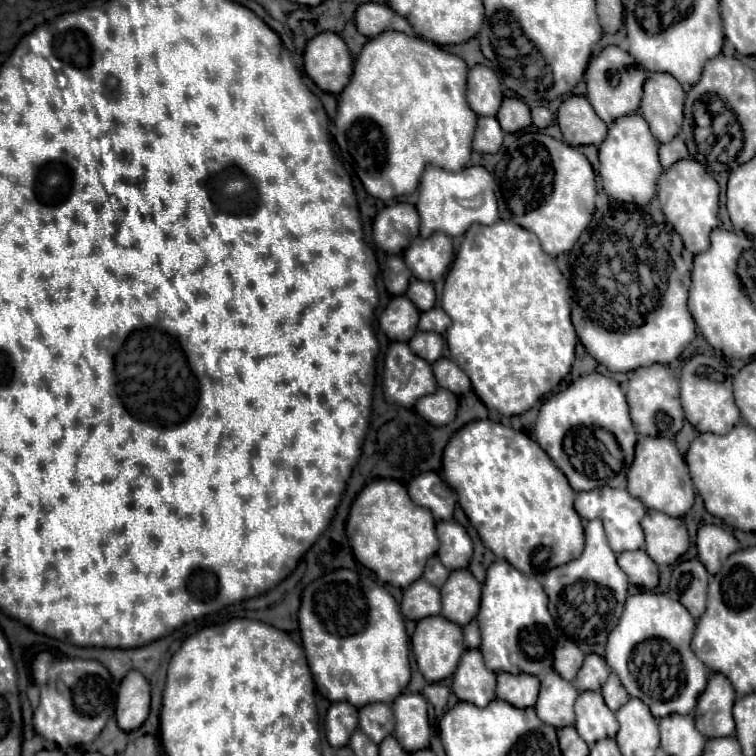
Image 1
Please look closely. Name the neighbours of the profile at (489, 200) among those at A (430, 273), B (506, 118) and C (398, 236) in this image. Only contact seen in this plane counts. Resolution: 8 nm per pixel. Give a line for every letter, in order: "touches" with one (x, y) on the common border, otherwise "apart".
A: touches (435, 232)
B: apart
C: touches (419, 219)

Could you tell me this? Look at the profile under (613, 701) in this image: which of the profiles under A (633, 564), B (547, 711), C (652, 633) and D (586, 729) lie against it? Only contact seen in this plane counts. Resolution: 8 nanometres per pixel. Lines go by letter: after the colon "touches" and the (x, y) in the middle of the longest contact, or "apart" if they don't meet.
A: apart
B: apart
C: touches (621, 682)
D: touches (605, 702)

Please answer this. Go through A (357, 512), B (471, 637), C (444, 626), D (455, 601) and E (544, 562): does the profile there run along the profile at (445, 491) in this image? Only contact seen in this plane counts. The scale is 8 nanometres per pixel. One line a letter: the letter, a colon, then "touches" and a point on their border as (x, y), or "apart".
A: touches (419, 504)
B: apart
C: apart
D: apart
E: touches (449, 485)

